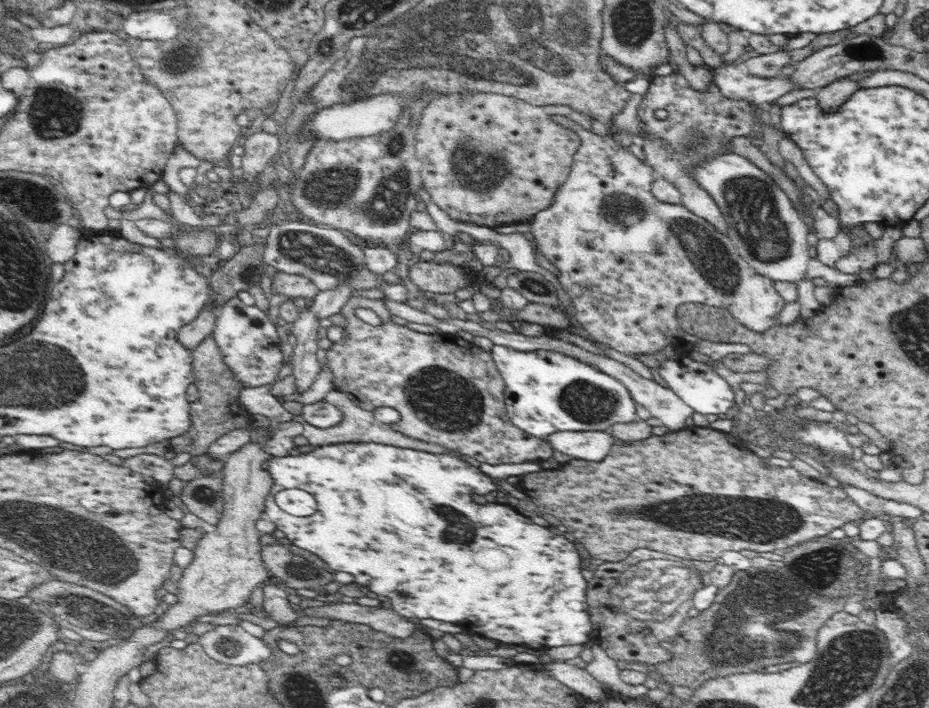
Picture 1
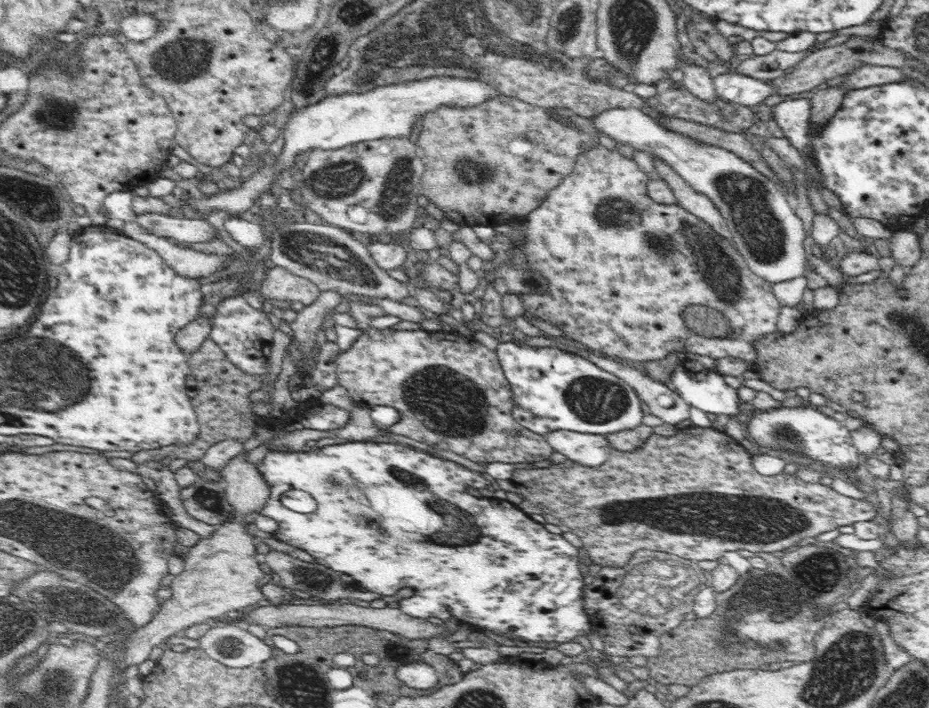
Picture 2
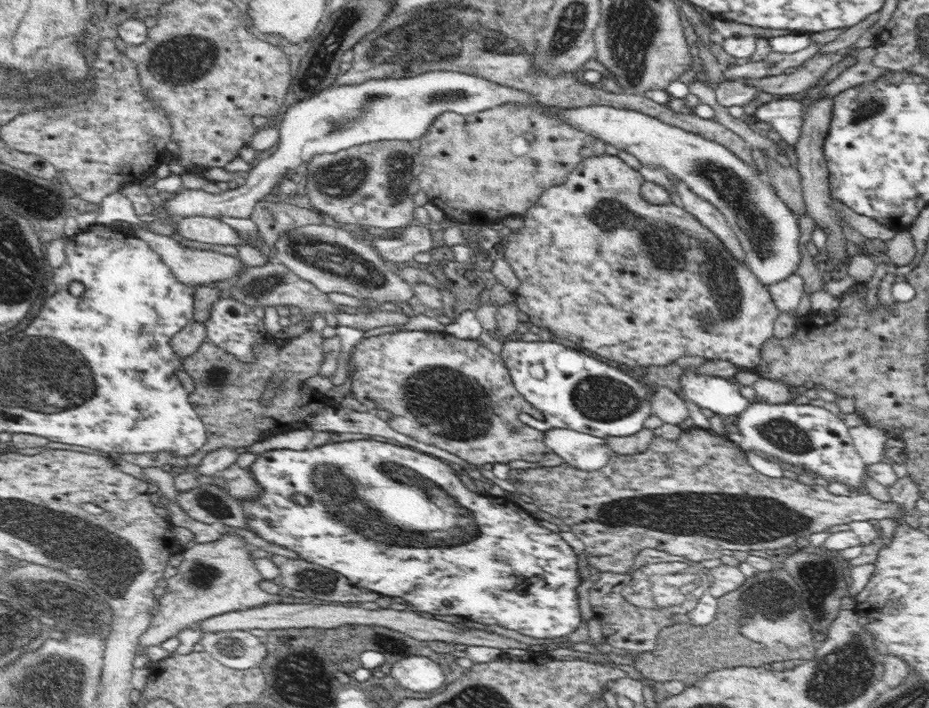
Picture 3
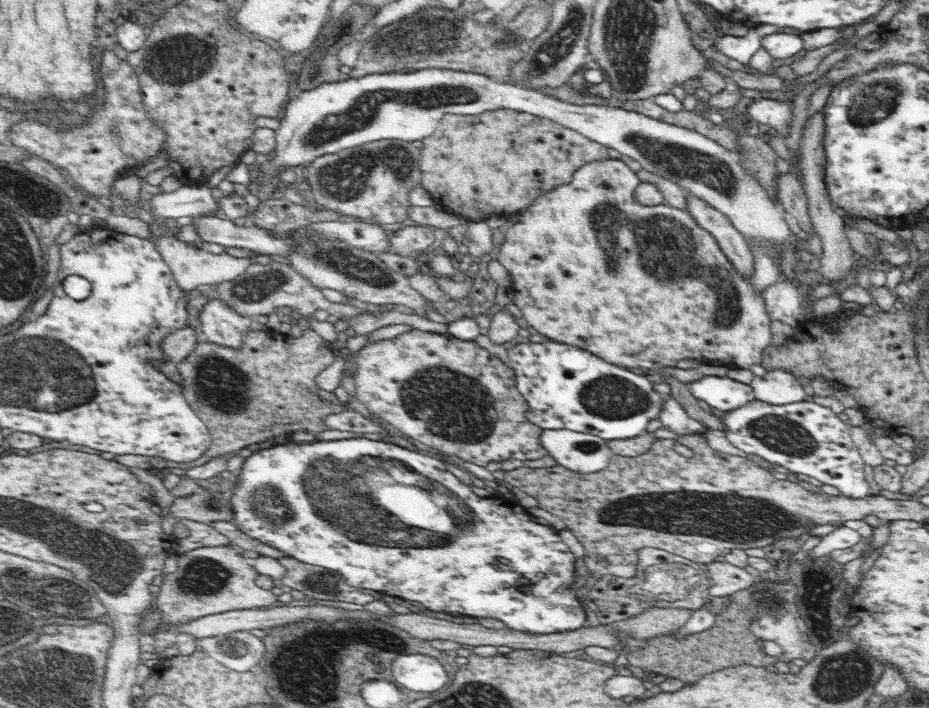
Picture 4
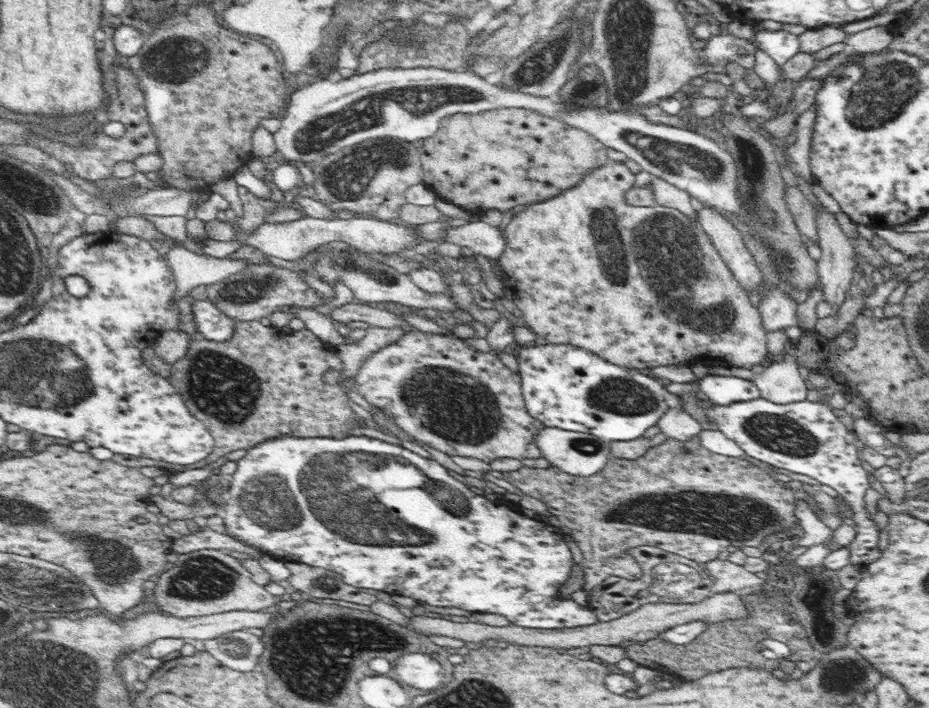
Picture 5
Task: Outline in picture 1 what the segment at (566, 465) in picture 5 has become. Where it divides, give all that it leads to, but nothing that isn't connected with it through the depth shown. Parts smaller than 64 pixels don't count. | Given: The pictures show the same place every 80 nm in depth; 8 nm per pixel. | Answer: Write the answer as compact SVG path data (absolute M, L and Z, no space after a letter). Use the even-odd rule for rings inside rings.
M560 431L548 435L545 440L552 444L554 450L568 454L574 459L600 462L610 454L614 443L608 431Z

